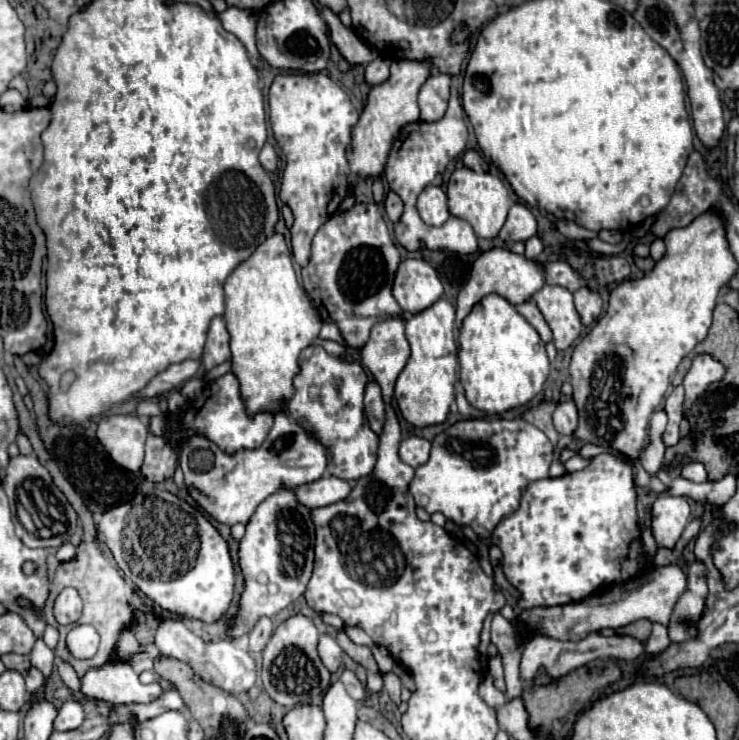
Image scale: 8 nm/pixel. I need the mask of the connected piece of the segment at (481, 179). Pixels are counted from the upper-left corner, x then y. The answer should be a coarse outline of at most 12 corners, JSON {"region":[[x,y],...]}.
{"region":[[490,173],[450,175],[450,213],[494,239],[512,205]]}

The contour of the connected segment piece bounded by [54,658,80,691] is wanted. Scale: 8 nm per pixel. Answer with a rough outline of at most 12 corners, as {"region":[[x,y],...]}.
{"region":[[55,658],[55,666],[62,681],[80,691],[80,679],[69,663]]}

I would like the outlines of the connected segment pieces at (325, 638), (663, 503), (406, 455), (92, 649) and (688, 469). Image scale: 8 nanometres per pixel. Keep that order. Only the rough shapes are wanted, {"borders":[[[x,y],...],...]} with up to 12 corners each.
{"borders":[[[320,635],[318,655],[328,671],[342,663],[342,649],[330,635]],[[660,497],[652,505],[658,549],[674,549],[690,519],[684,497]],[[408,437],[400,443],[400,459],[420,467],[430,457],[430,441]],[[76,625],[66,647],[74,659],[92,659],[100,635],[92,625]],[[686,463],[680,475],[694,483],[706,481],[702,463]]]}

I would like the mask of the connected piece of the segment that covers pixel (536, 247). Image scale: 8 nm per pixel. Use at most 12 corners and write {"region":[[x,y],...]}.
{"region":[[538,237],[526,241],[526,257],[536,259],[544,245]]}

